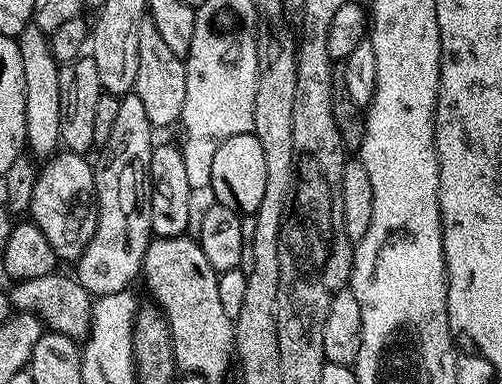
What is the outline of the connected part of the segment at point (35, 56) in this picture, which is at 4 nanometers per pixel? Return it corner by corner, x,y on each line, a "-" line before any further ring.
29,25
18,38
24,74
24,112
27,117
26,143
35,153
43,156
52,155
59,146
61,135
61,117
59,116
59,70
60,65
54,60
50,50
46,31

